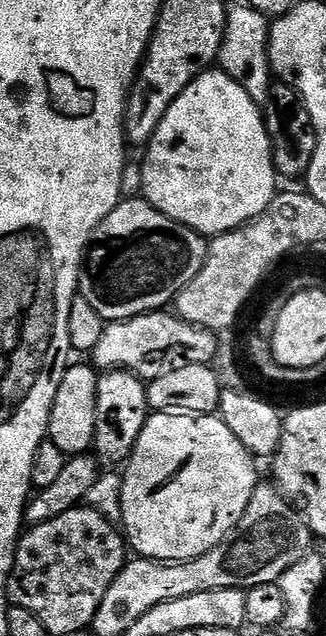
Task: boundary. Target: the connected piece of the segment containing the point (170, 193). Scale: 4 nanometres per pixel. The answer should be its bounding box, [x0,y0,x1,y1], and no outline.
[141,67,279,239]

